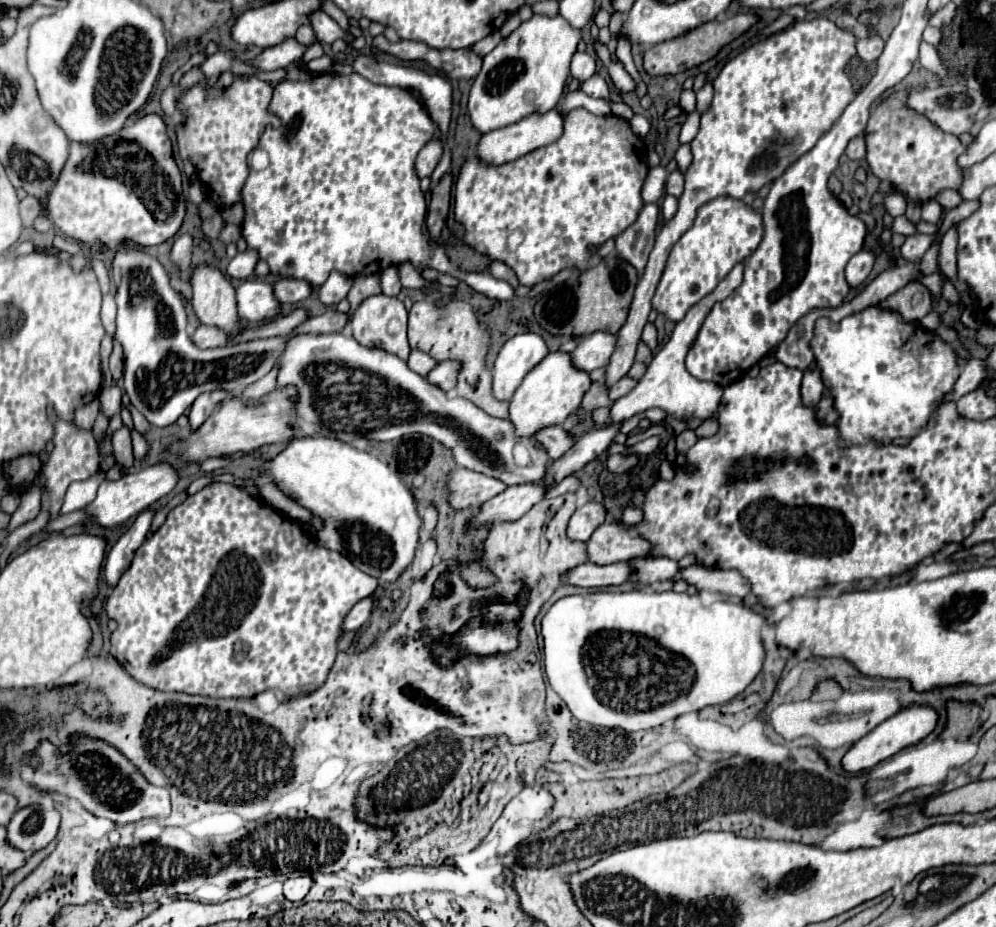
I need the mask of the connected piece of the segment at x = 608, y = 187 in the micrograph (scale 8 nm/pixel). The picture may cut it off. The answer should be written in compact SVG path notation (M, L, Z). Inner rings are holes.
M572 109L566 113L562 137L552 145L540 147L504 165L484 163L478 157L466 159L456 181L454 217L464 227L466 245L488 255L492 261L510 265L520 285L536 285L566 267L584 271L592 249L632 225L644 205L640 191L646 175L648 161L644 141L632 133L628 121L622 123L616 115L598 117L586 109ZM516 229L524 233L524 239L516 251L508 251L506 239Z

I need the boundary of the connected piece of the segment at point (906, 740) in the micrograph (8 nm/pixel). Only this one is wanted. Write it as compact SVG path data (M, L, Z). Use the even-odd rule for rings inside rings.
M908 707L908 709L902 709L902 711L898 711L896 715L892 715L890 719L886 719L884 723L880 723L876 729L872 729L868 735L864 735L862 739L858 739L858 741L854 743L854 747L844 755L842 765L844 765L844 769L850 771L850 773L858 773L858 771L872 769L872 767L876 767L880 761L884 761L884 759L896 755L898 751L902 751L904 747L914 745L914 743L918 743L920 739L924 739L928 733L934 731L936 721L938 721L938 715L936 715L936 711L930 709L930 707Z

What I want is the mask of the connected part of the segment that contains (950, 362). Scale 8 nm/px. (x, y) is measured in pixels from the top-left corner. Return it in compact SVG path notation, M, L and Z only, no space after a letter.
M880 305L848 315L838 325L830 323L830 319L818 319L810 349L814 353L816 367L820 369L824 395L834 399L834 409L838 411L836 427L840 433L840 447L866 445L870 441L890 445L898 437L912 439L928 425L960 377L958 355L950 343L942 341L938 333L904 321L900 313L882 309Z

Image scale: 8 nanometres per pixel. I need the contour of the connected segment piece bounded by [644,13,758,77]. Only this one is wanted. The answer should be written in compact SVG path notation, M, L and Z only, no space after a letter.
M746 13L746 15L734 15L734 17L728 17L728 19L716 19L716 21L708 21L704 25L700 25L698 29L682 35L682 37L676 37L676 39L670 39L670 41L664 41L664 43L658 43L656 47L644 51L644 69L648 75L674 75L674 73L682 73L682 71L688 71L708 59L712 59L724 45L728 45L730 41L738 39L742 33L746 33L754 23L758 21L758 15L752 15L752 13Z

